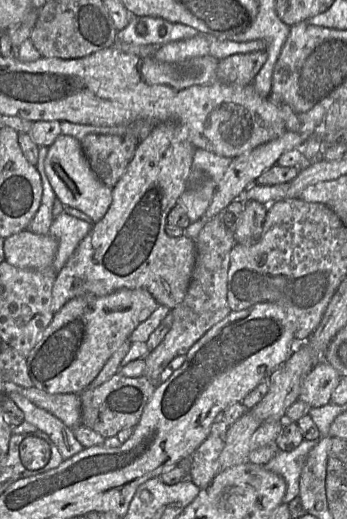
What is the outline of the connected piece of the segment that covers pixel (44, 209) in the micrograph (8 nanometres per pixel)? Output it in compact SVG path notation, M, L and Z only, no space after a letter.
M39 147L39 157L37 164L35 165L38 173L40 174L42 183L41 203L36 214L30 221L28 228L26 229L40 235L49 233L52 220L54 219L52 216L52 205L54 200L57 198L44 170L46 150L46 147Z

